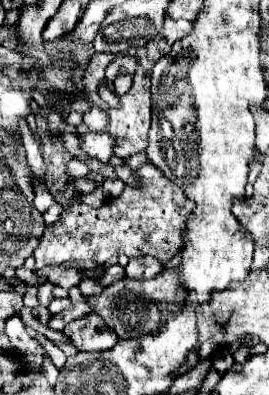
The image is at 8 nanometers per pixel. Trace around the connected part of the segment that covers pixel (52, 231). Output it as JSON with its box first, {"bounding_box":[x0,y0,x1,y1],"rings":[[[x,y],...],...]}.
{"bounding_box":[34,163,194,269],"rings":[[[152,163],[142,165],[136,173],[142,177],[142,189],[124,187],[120,197],[108,199],[100,209],[82,203],[70,205],[62,211],[56,223],[46,225],[40,245],[34,251],[36,269],[70,263],[82,269],[92,269],[92,265],[106,263],[118,253],[128,257],[152,255],[158,261],[168,263],[182,247],[182,225],[192,215],[194,205]]]}

